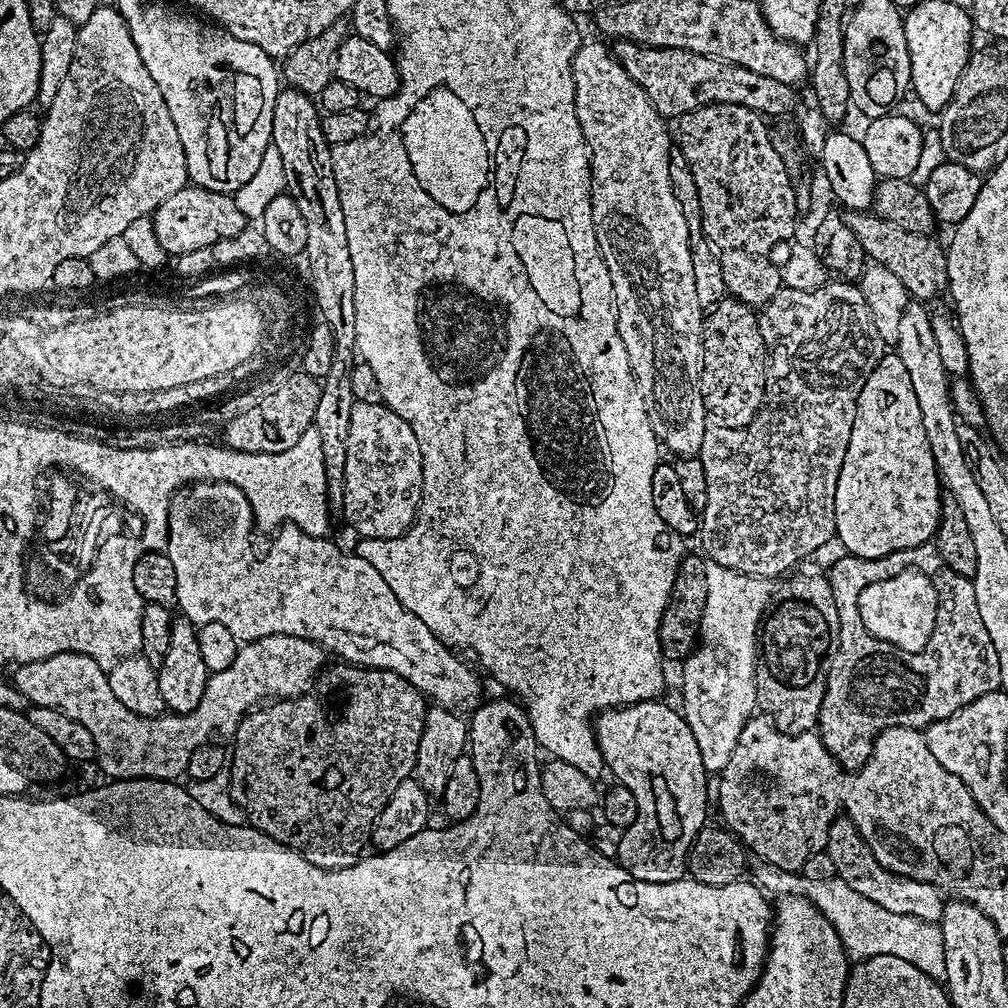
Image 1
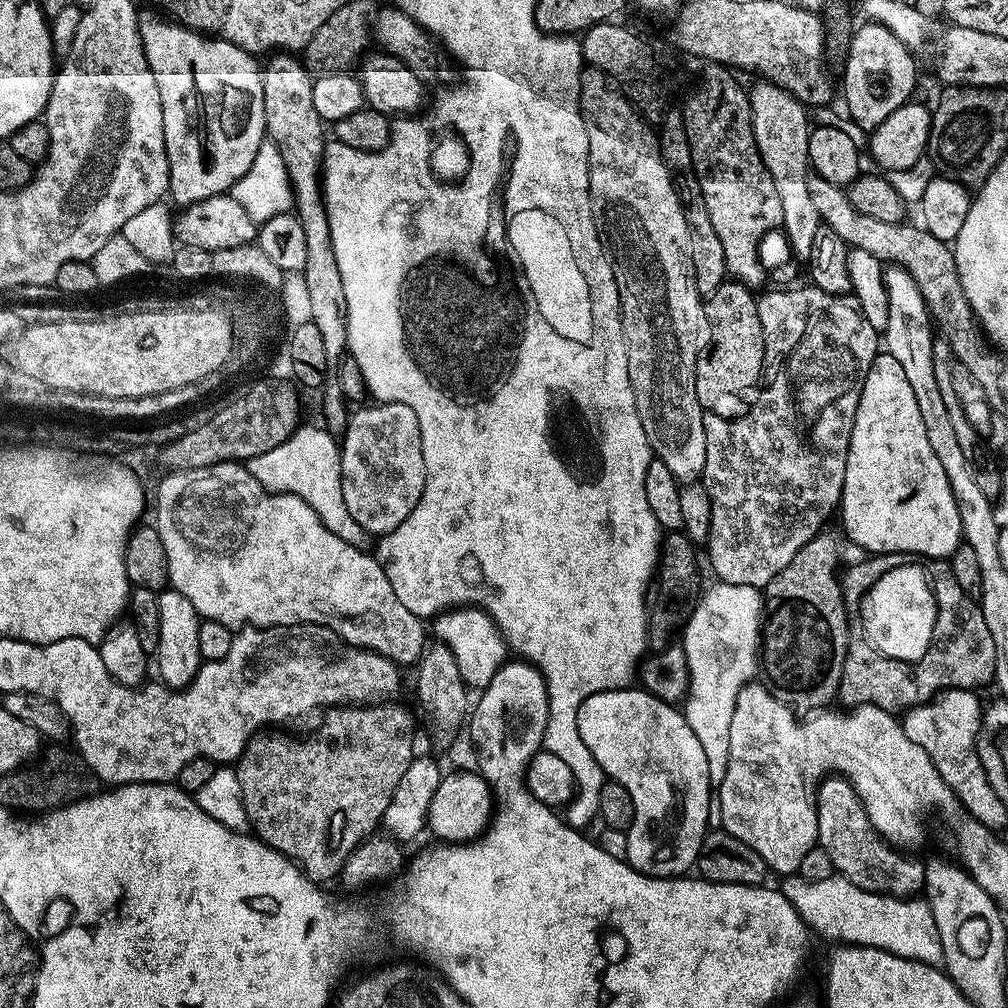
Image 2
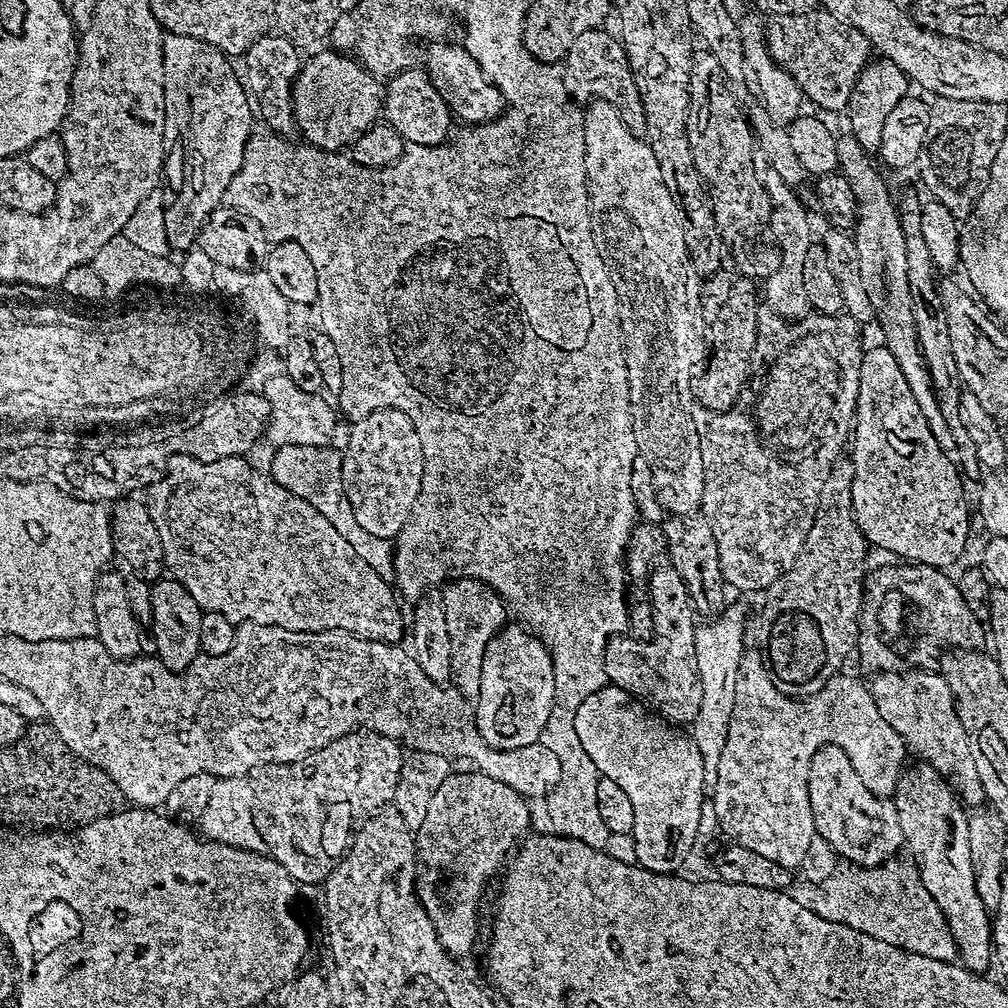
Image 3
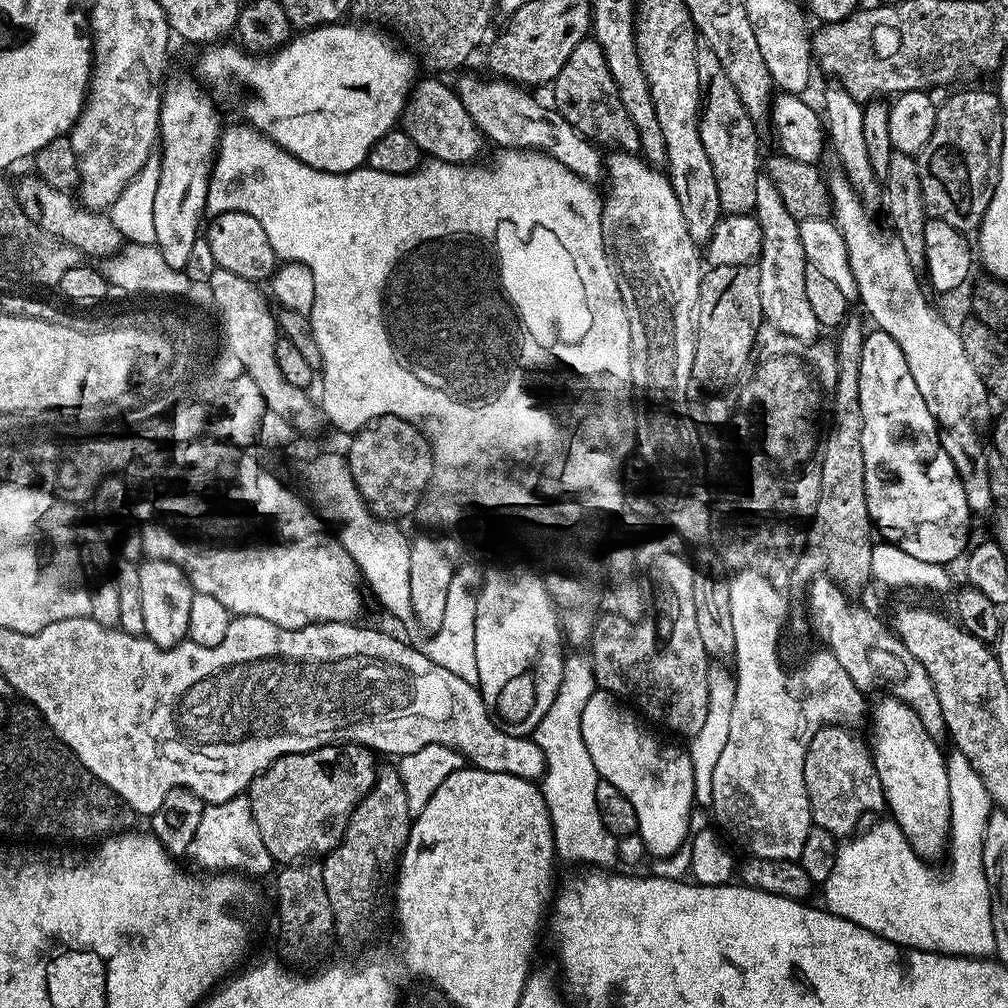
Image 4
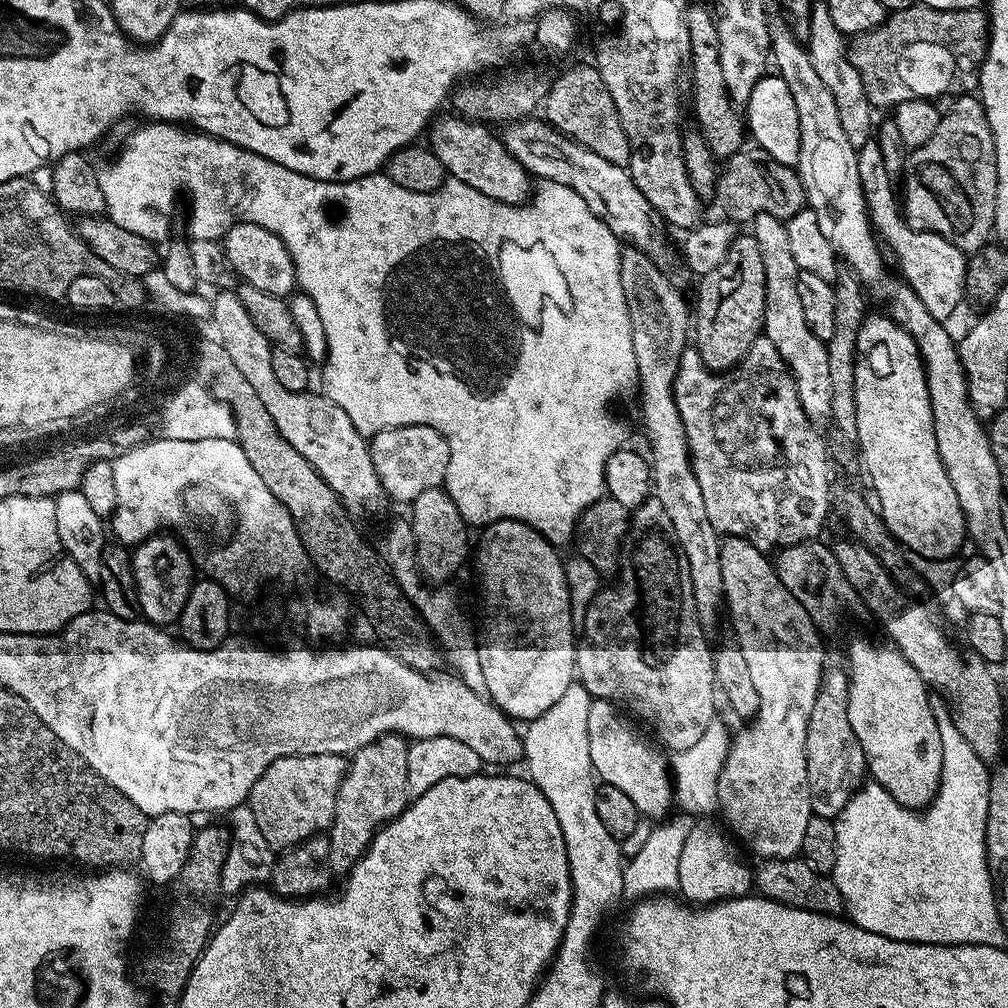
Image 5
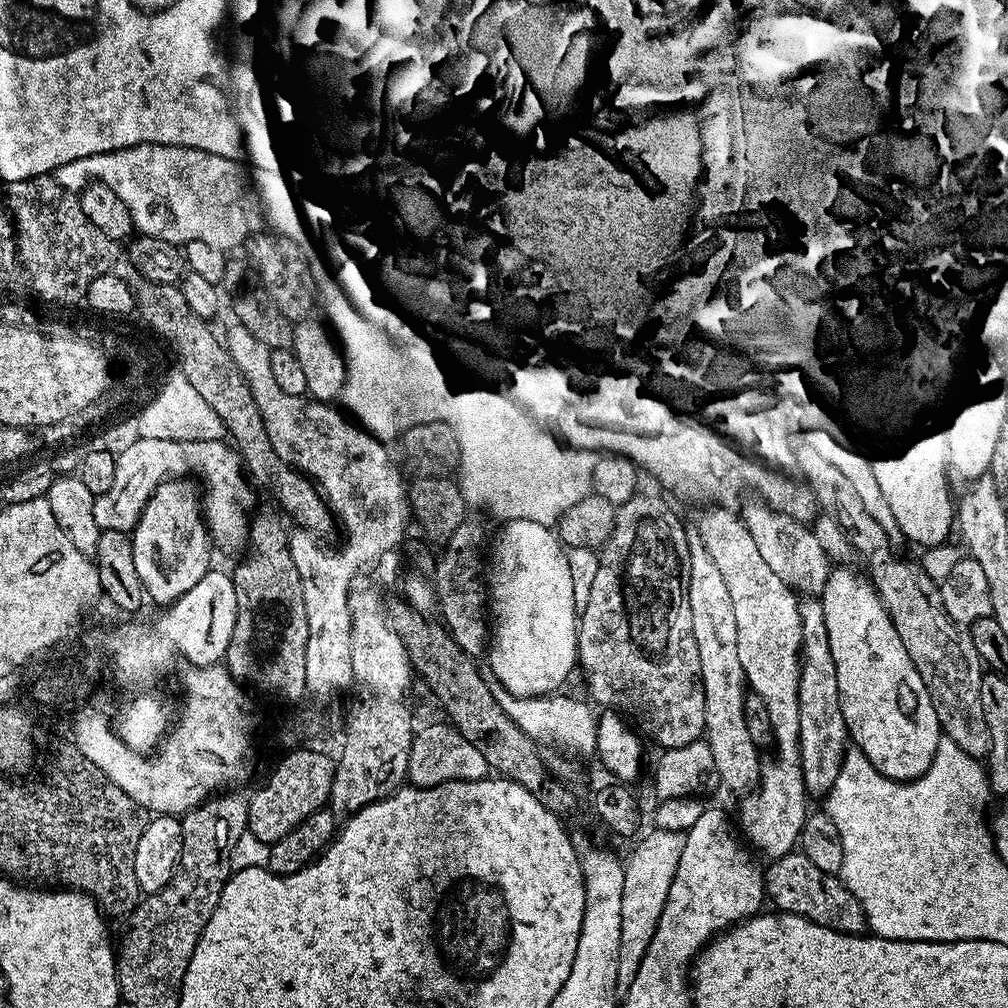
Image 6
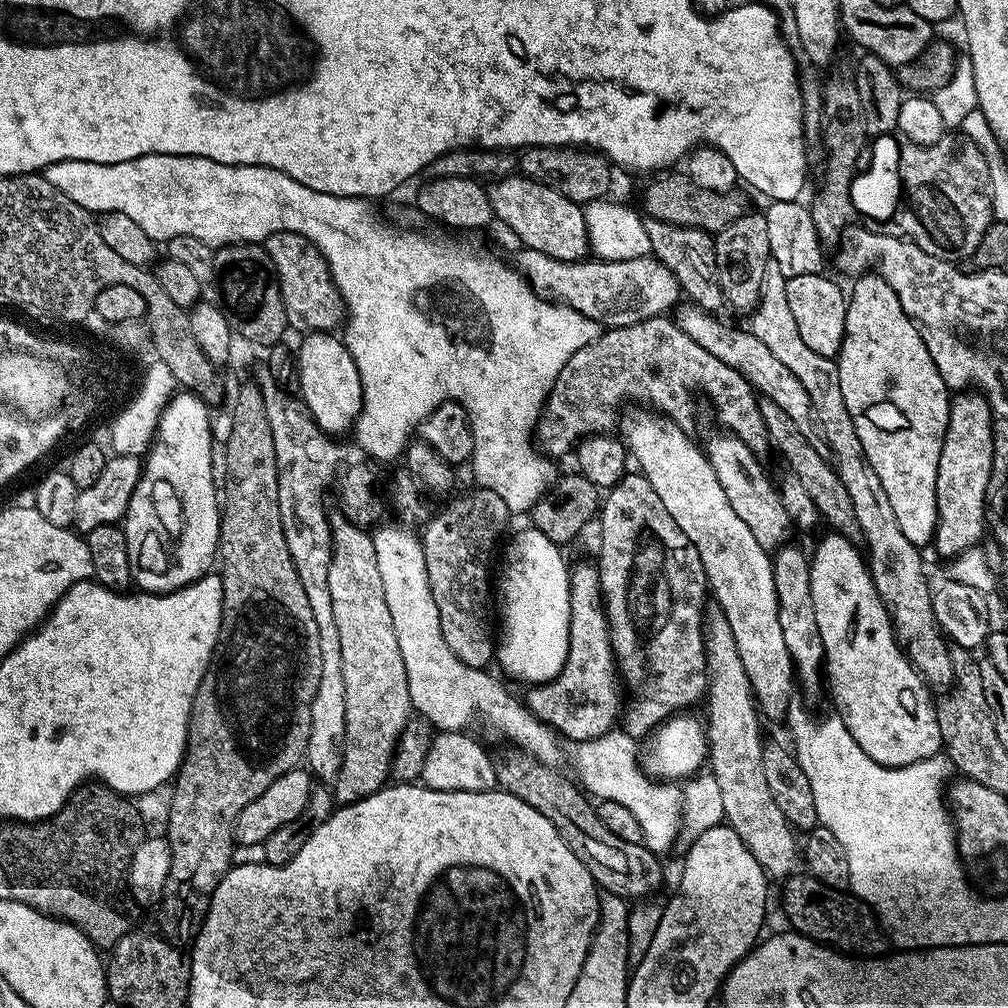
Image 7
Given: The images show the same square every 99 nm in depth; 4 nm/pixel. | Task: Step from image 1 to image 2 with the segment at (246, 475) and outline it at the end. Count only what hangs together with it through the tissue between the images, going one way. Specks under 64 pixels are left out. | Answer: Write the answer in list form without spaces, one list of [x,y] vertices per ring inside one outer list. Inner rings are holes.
[[[300,426],[282,445],[247,461],[247,470],[269,492],[288,493],[302,498],[302,502],[315,510],[326,530],[330,530],[330,534],[338,534],[342,542],[361,550],[367,549],[370,544],[369,533],[357,528],[354,518],[350,518],[350,510],[346,510],[346,498],[342,498],[340,444],[337,437],[331,434],[325,437],[324,448],[316,452],[316,464],[312,461],[312,432],[305,426]]]

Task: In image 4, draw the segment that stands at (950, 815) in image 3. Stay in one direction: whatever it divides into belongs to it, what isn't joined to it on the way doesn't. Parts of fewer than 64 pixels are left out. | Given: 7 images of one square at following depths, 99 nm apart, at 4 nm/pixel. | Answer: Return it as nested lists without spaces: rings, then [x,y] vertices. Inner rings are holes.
[[[887,694],[881,695],[881,700],[876,705],[871,705],[870,720],[872,716],[872,740],[870,739],[870,751],[872,754],[872,761],[878,770],[878,778],[882,782],[882,790],[884,791],[884,802],[889,812],[891,819],[896,821],[896,825],[902,830],[902,834],[906,834],[906,838],[910,842],[910,846],[918,856],[923,857],[926,862],[936,862],[936,859],[945,855],[948,838],[951,836],[950,830],[950,778],[948,777],[948,761],[946,759],[945,749],[940,749],[941,745],[933,738],[926,730],[926,726],[922,726],[922,718],[918,718],[918,714],[914,714],[914,710],[910,706],[902,703],[898,698],[889,696]]]

